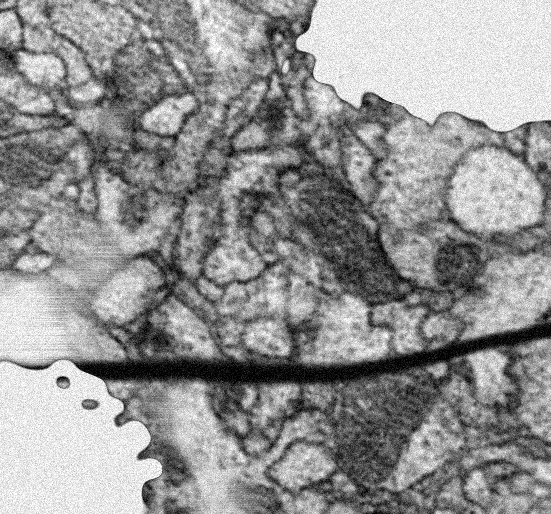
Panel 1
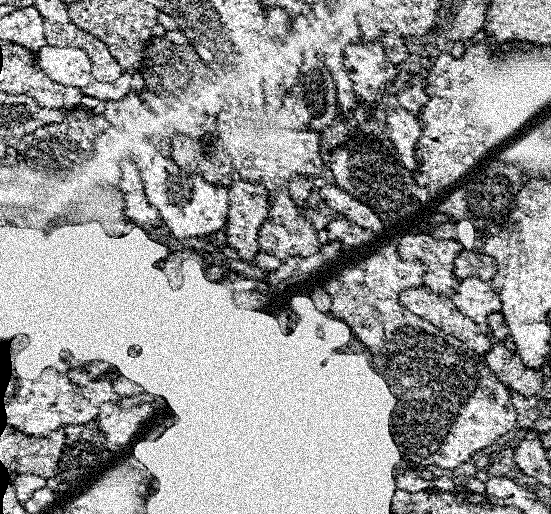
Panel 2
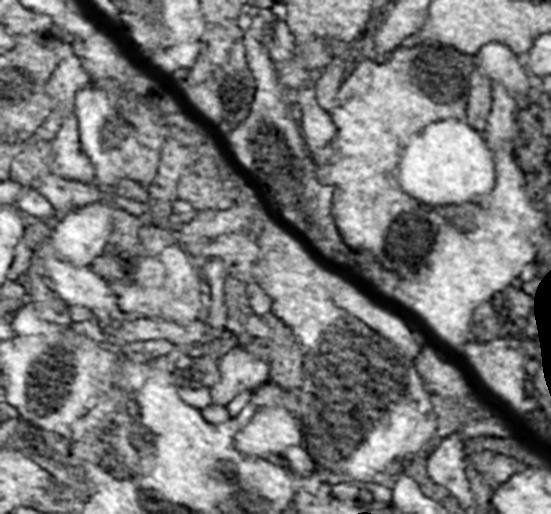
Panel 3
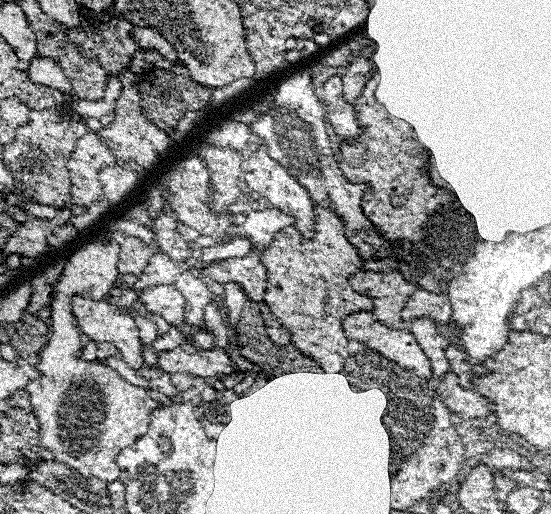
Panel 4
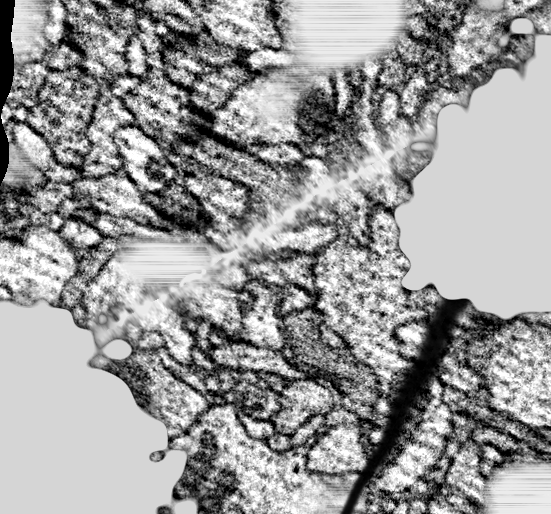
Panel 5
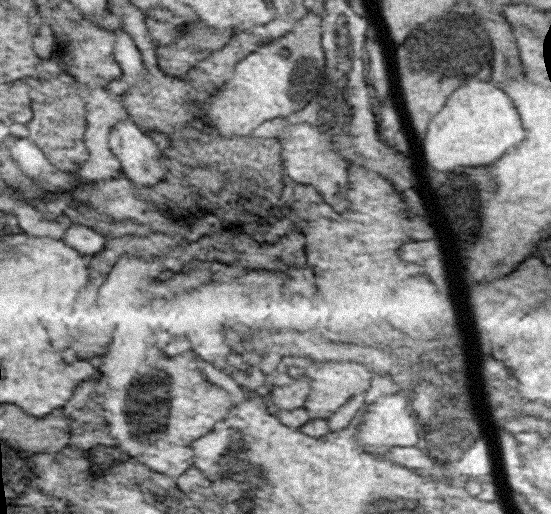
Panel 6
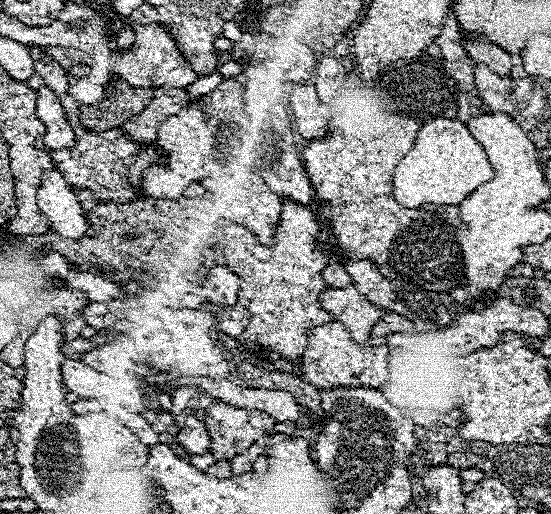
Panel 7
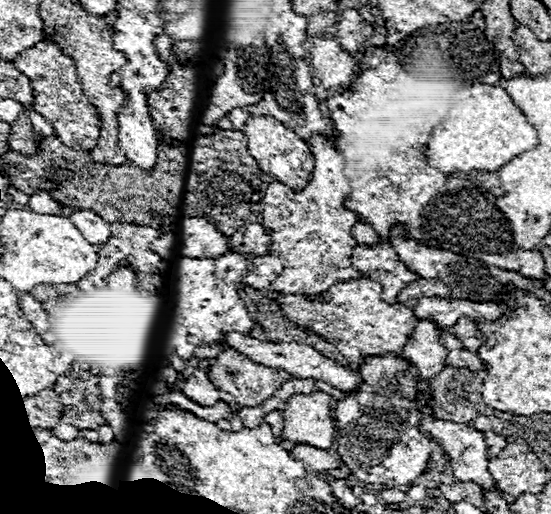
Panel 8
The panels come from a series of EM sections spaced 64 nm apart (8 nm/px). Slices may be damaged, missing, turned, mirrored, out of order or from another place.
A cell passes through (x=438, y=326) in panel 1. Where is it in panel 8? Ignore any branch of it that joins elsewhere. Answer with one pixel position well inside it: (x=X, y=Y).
(x=424, y=287)

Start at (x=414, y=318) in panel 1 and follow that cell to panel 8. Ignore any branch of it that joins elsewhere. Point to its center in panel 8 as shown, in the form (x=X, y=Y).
(x=380, y=264)

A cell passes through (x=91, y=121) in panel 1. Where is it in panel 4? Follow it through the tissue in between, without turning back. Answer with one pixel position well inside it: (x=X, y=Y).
(x=133, y=138)

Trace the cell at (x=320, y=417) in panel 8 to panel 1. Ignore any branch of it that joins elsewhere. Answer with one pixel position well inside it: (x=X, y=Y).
(x=301, y=466)

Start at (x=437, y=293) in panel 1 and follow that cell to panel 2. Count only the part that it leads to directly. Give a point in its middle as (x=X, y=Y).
(x=451, y=231)

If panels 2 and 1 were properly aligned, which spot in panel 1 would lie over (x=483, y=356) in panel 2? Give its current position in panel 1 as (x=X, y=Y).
(x=439, y=380)

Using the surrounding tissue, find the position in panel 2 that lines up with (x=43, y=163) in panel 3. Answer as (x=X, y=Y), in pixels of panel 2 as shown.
(x=115, y=218)

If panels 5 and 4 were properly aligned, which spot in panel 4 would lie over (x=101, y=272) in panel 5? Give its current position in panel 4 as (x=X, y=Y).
(x=64, y=270)

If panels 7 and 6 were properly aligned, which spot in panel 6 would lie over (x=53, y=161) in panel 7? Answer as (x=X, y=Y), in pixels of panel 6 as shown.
(x=127, y=104)

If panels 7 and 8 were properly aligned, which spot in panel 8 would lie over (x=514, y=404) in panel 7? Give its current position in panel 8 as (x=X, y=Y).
(x=547, y=373)

